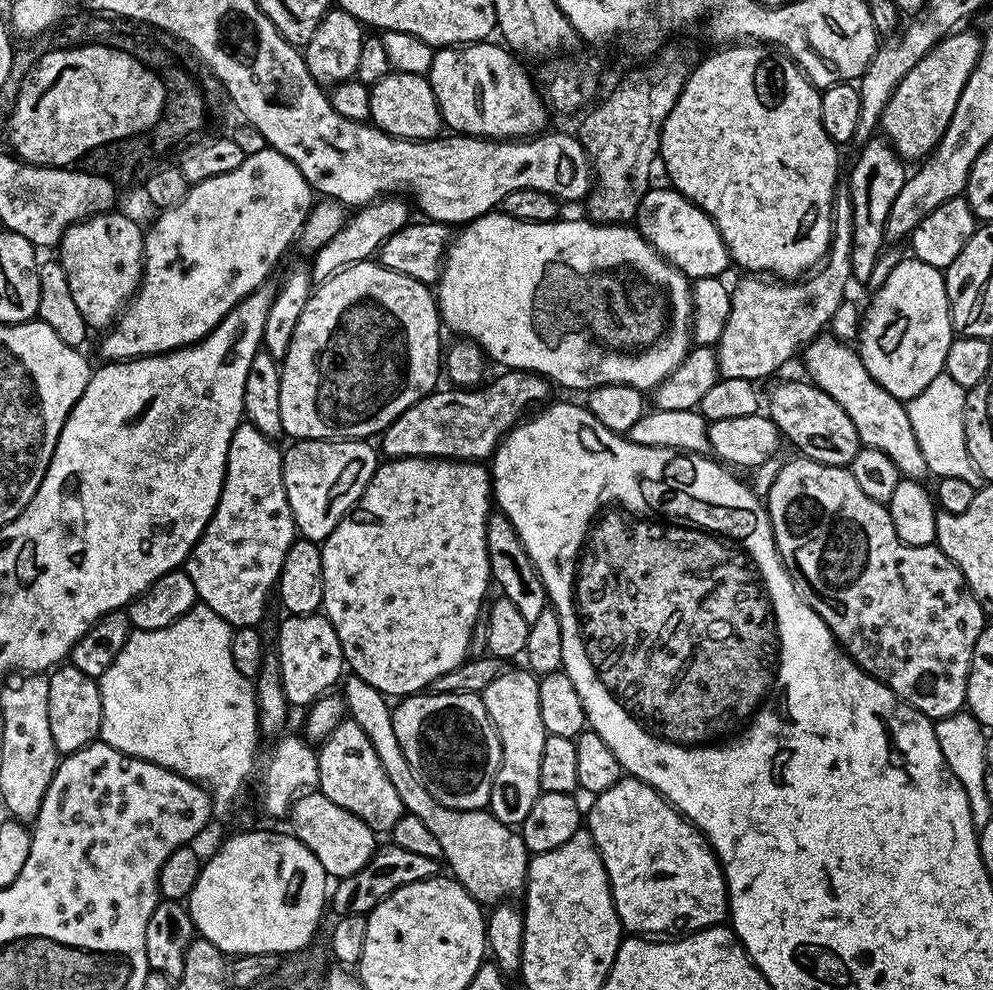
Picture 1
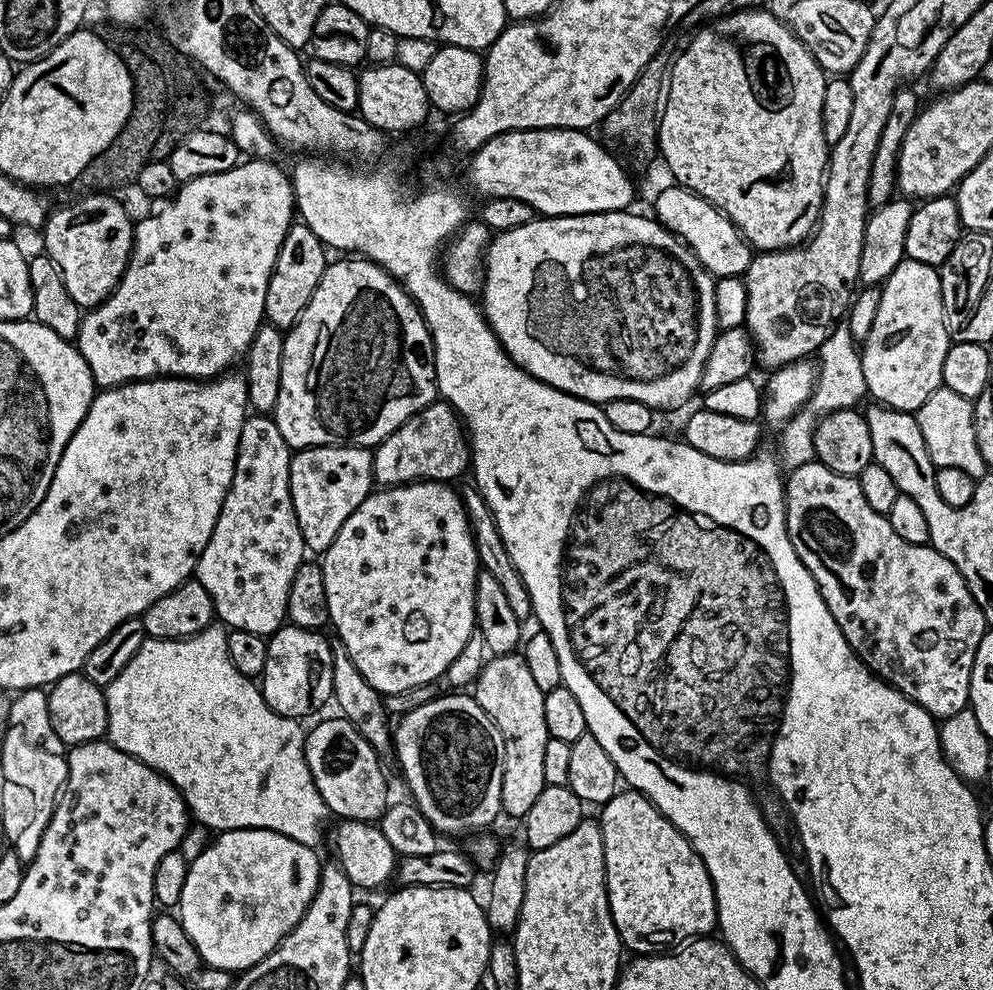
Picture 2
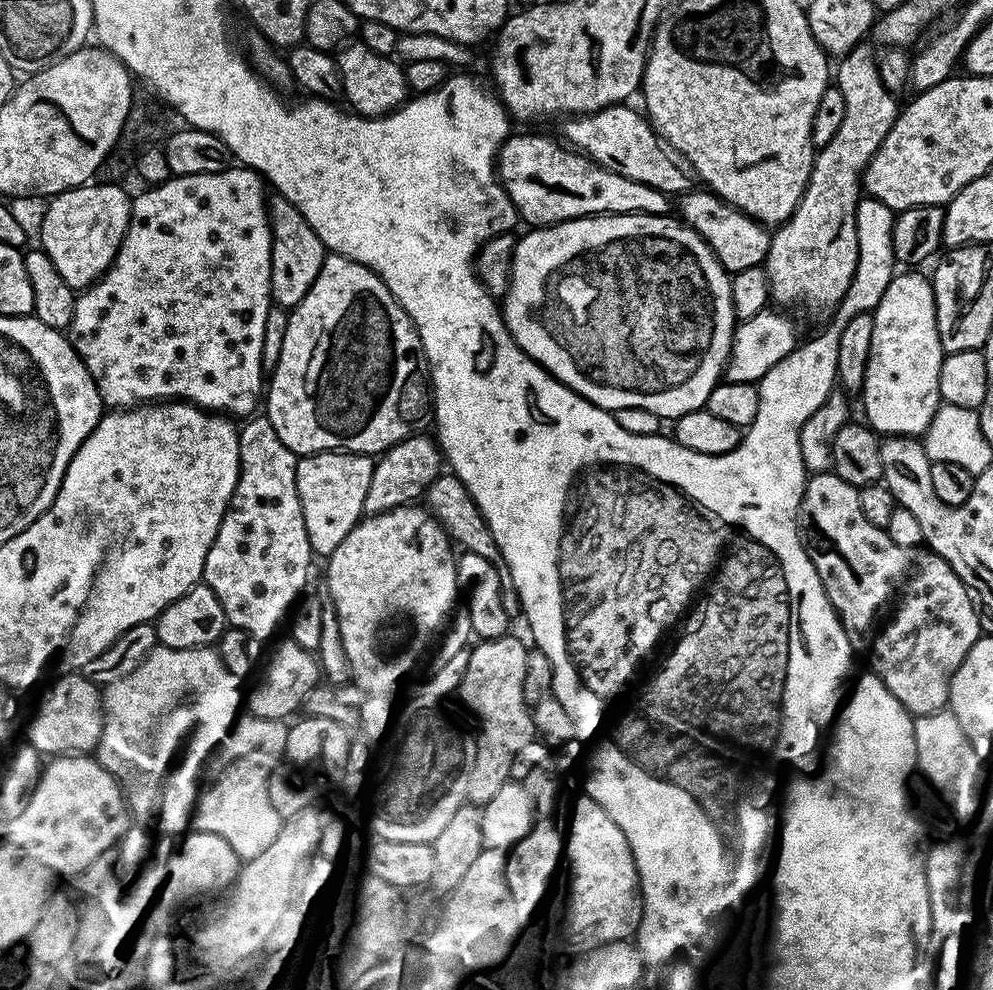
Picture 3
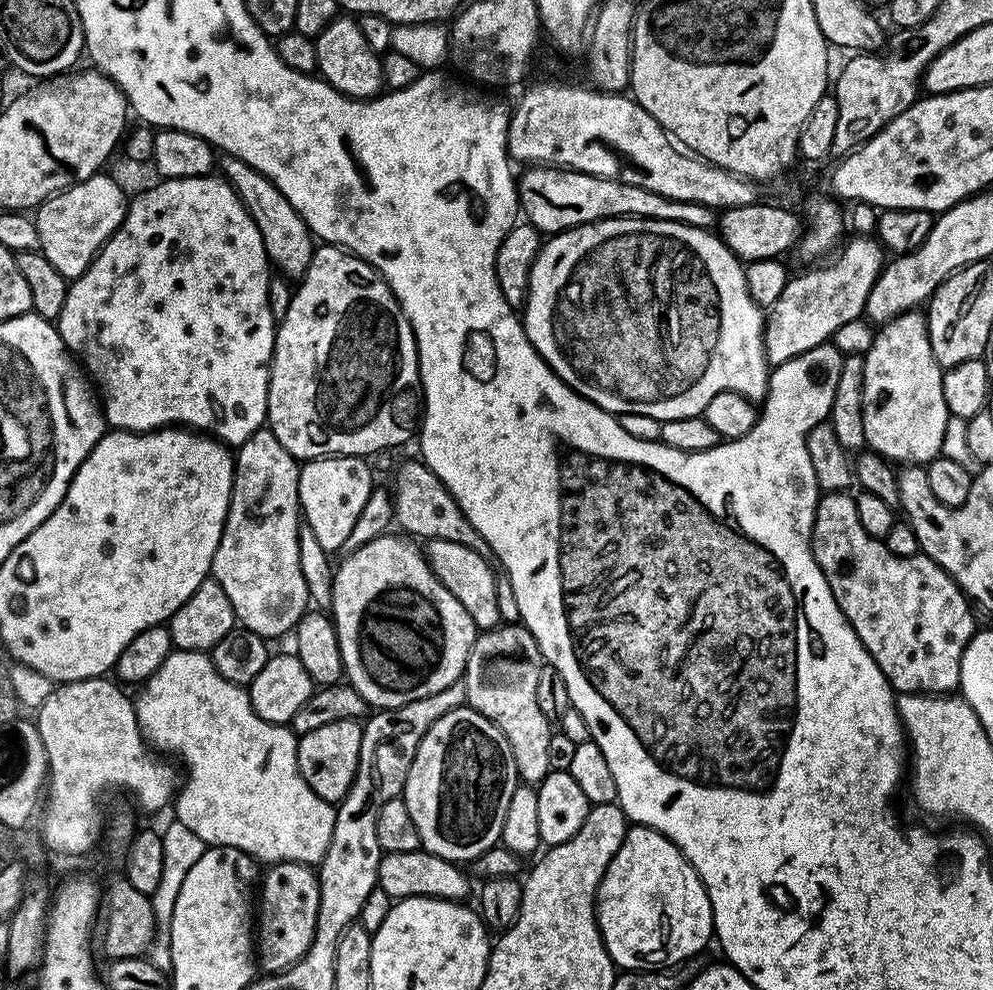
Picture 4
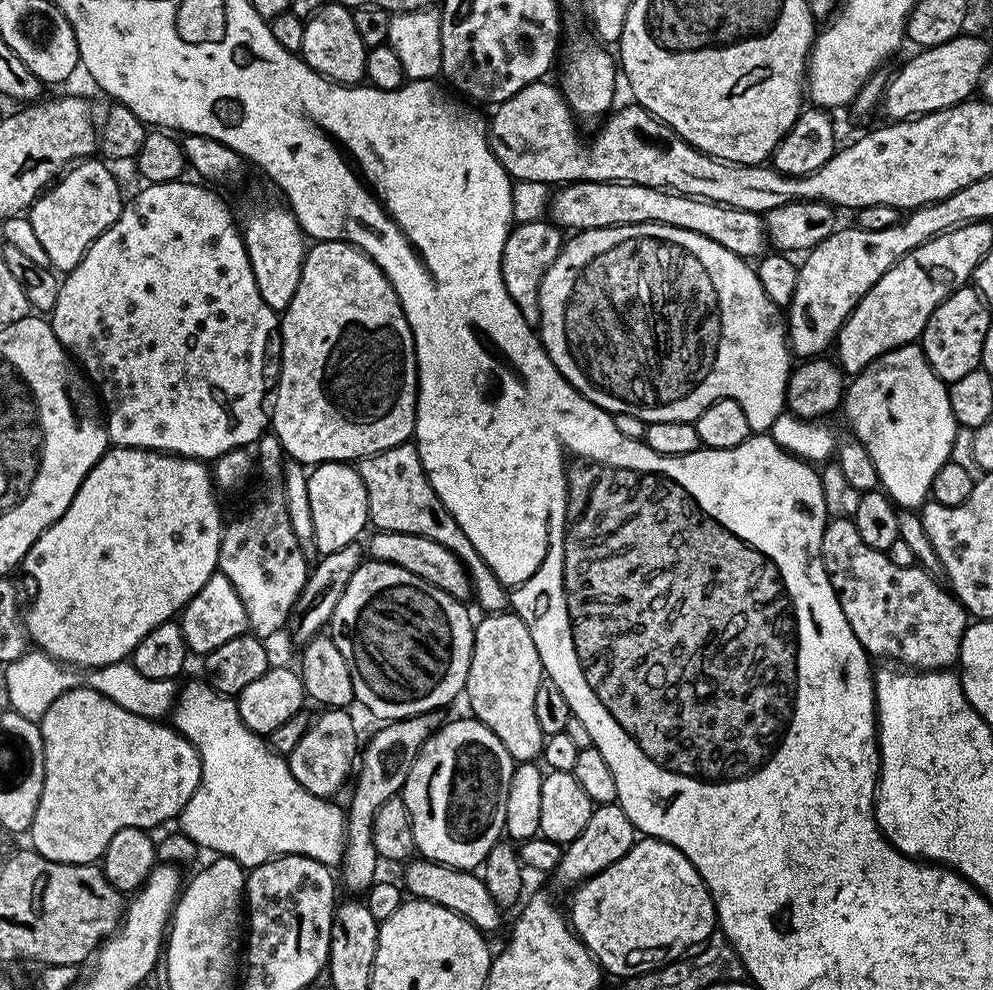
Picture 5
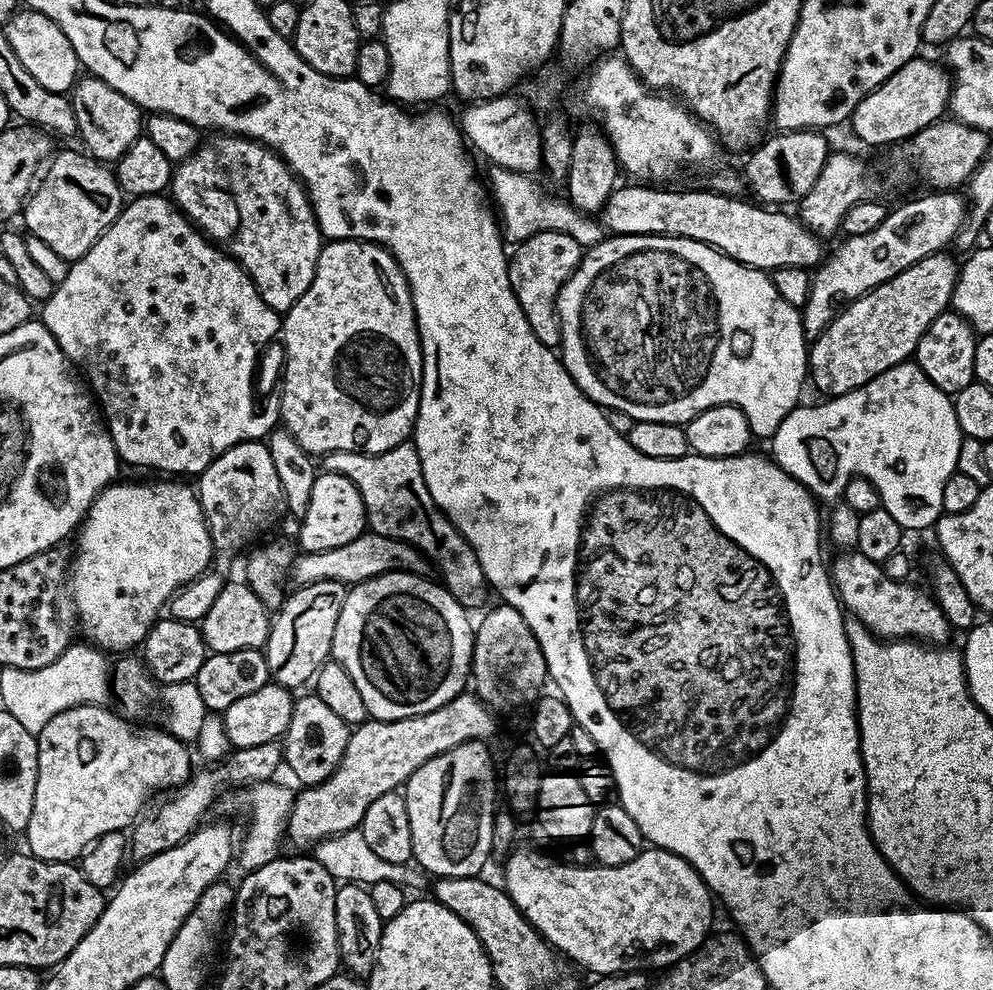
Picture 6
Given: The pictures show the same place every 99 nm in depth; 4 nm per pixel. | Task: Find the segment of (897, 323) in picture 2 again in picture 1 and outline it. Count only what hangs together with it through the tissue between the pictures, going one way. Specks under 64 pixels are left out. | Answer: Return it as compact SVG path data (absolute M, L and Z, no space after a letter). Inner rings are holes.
M915 258L901 259L881 288L871 293L872 301L863 317L858 337L858 351L870 378L894 398L910 401L934 378L944 372L946 354L954 333L948 313L948 295L944 272Z

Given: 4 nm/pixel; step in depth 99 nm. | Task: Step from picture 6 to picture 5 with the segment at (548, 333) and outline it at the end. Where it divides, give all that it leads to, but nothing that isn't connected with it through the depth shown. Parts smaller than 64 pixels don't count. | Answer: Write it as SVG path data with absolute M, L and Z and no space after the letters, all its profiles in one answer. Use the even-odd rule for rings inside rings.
M544 218L517 223L508 233L506 246L502 250L502 282L506 282L506 294L514 298L518 310L522 310L522 318L526 318L530 325L539 325L540 283L554 258L558 258L564 241L561 229Z

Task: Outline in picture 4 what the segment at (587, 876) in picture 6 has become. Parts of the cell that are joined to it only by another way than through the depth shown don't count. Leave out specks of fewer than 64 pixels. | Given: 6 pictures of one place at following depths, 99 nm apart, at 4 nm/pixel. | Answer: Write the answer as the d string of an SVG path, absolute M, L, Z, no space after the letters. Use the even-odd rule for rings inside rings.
M651 830L637 831L635 834L629 834L624 837L622 846L618 846L618 854L614 854L614 858L610 862L607 874L602 878L600 888L596 891L596 922L600 925L600 937L604 940L606 950L610 954L613 964L620 970L651 970L654 968L670 968L674 964L680 964L684 960L691 960L699 957L700 951L707 946L708 940L713 939L714 929L712 926L712 907L710 906L710 898L708 892L704 888L704 884L700 880L699 874L692 869L692 864L680 852L680 847L671 844L670 841L664 839L661 832L653 832Z

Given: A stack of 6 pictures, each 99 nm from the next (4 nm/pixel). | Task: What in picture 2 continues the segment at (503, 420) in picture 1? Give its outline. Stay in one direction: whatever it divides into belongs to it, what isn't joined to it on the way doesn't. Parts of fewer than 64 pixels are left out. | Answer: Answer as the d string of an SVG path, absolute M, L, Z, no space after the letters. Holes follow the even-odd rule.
M443 402L426 405L418 414L406 418L372 452L372 479L377 485L392 488L413 480L456 482L470 468L470 440L456 412Z

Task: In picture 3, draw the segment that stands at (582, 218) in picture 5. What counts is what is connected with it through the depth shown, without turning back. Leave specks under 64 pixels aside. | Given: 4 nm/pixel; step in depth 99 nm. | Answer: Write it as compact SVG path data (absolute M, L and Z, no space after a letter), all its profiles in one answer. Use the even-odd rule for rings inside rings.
M512 134L500 146L496 171L521 221L529 220L532 226L547 226L576 220L579 216L629 212L662 216L669 211L669 197L665 193L642 182L622 178L557 140Z

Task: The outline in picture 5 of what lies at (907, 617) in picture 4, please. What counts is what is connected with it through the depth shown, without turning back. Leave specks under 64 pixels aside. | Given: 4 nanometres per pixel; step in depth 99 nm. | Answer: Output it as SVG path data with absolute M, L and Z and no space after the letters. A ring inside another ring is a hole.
M829 519L822 534L820 553L826 574L842 606L842 614L846 614L846 622L850 622L850 630L854 630L854 638L858 638L869 657L885 656L888 659L885 661L895 662L912 670L948 670L959 661L964 631L970 623L970 613L943 583L939 584L941 581L937 577L919 566L894 566L887 551L871 549L863 542L852 519Z

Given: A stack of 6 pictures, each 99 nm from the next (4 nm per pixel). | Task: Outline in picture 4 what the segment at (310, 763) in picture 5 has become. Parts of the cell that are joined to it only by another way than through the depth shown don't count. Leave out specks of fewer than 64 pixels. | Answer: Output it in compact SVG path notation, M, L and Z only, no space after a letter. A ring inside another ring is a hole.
M339 720L318 726L318 730L310 730L310 734L299 737L296 753L302 778L306 778L310 790L314 790L314 794L318 794L318 798L328 804L339 804L352 785L352 779L356 777L363 733L360 720Z

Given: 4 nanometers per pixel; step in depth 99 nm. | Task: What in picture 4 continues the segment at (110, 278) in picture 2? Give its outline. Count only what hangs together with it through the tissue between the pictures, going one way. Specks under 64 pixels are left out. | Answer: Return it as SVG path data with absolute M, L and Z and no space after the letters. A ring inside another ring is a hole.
M97 174L77 184L71 184L63 192L49 196L34 212L40 239L39 251L43 252L50 266L54 266L54 270L58 270L58 274L62 274L69 282L78 279L86 271L92 259L99 254L102 245L116 233L118 226L124 220L126 196L124 200L124 192L120 189L118 181L104 175Z

